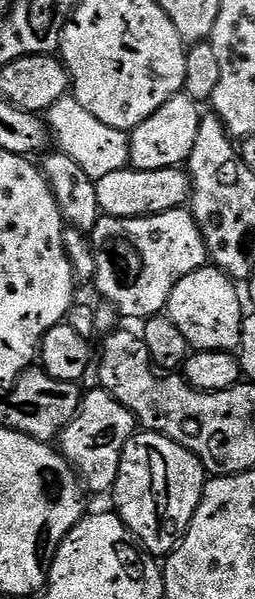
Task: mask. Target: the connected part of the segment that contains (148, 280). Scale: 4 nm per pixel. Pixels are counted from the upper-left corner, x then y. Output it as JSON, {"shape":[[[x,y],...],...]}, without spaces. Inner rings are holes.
{"shape":[[[182,207],[172,209],[166,213],[156,213],[150,217],[107,217],[101,215],[91,232],[91,244],[93,247],[93,258],[97,264],[97,276],[95,278],[95,286],[122,313],[125,317],[141,317],[140,319],[148,319],[158,316],[168,306],[169,296],[175,287],[175,283],[179,283],[179,279],[183,279],[187,275],[191,275],[191,271],[203,269],[207,264],[209,257],[209,248],[205,245],[205,237],[201,233],[201,229],[197,225],[197,220],[193,217],[192,212],[188,208]]]}

